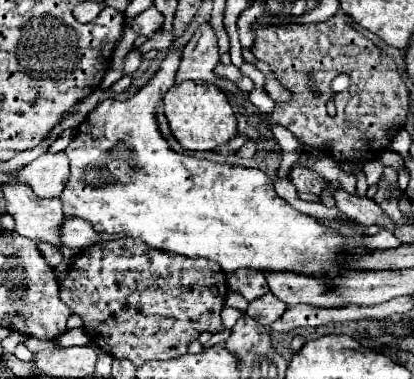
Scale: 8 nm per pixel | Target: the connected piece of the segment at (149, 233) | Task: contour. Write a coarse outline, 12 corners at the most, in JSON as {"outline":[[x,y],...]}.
{"outline":[[183,46],[65,150],[63,216],[225,272],[337,276],[265,172],[173,152]]}

